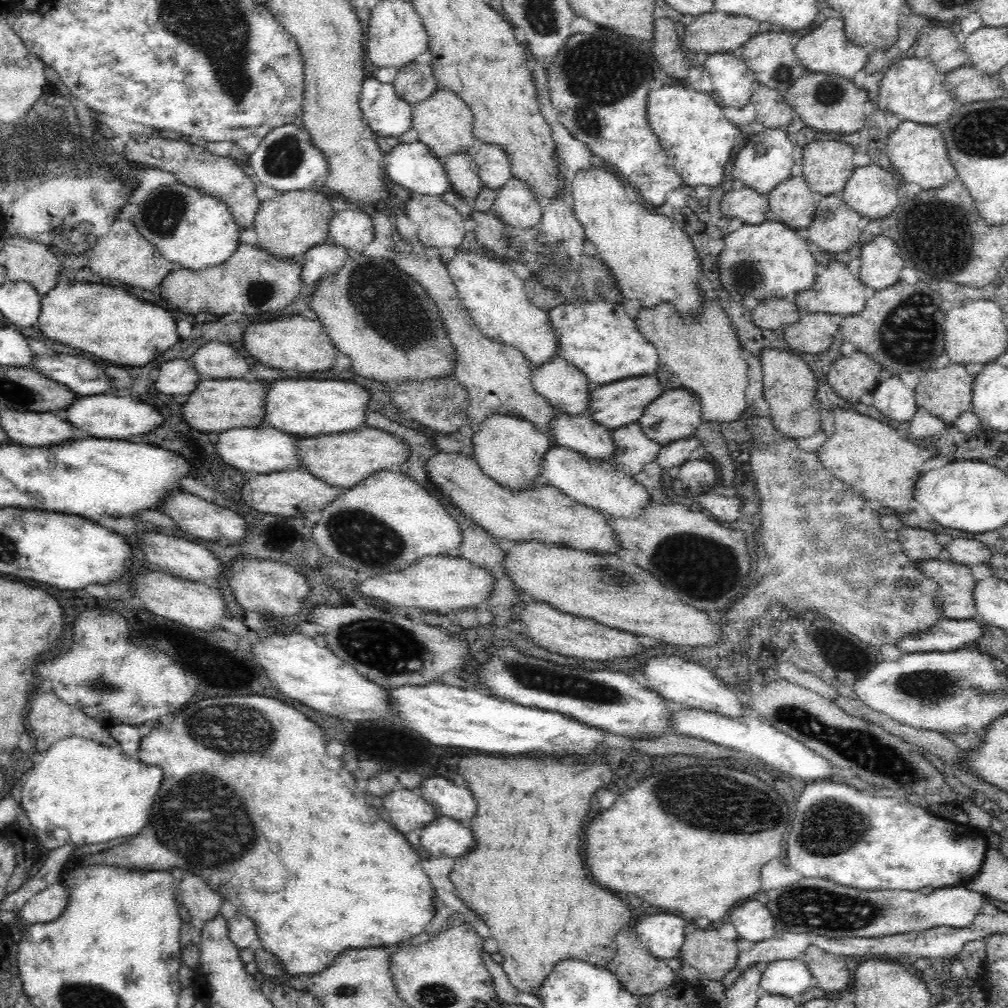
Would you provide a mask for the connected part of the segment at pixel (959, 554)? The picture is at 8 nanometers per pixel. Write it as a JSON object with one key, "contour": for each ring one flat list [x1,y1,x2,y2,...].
{"contour":[[954,538,952,542,944,545,945,557,958,564,969,566,980,566,992,562,992,552,980,542,966,538]]}

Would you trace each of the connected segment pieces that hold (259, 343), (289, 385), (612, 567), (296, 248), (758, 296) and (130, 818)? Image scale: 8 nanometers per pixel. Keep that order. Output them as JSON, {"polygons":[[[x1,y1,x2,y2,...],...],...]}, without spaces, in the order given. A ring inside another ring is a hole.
{"polygons":[[[308,313,286,314,282,316,284,320,270,320,270,322,262,322,256,326,248,326,248,330,244,332,244,344,246,350,250,352,252,358,256,358,260,364,276,368,276,370,298,370,298,372,326,372,334,366,334,358,336,358,336,348,330,344,330,338,322,323]],[[288,379,272,382,265,396,265,424,288,435,299,437,322,436,322,434,346,433,366,427,366,416,371,400,368,392,354,382,342,380]],[[522,540,506,552,507,557,501,563,504,572,512,582,528,596,540,600,563,613,590,618,610,628,632,634,650,636,666,644,678,646,714,646,720,640,722,629,711,621,707,612,684,604,678,595,668,590,647,570,637,564,630,564,621,559,620,554,584,552,583,549,568,548,562,544,546,544,542,540]],[[318,188,277,193,273,200,260,203,252,227,257,233,258,247,274,256,300,259,313,245,329,242,329,221,334,209,330,198,318,194]],[[766,220,762,224,742,224,738,230,723,237,725,247,719,254,720,283,730,295,751,294,757,302,770,297,793,299,798,292,812,288,816,280,816,262,808,242,780,221]],[[77,736,59,740,45,752,46,756,38,764,26,770,24,784,22,790,18,792,18,797,35,829,37,842,44,847,46,853,68,842,78,846,78,844,106,842,118,836,136,836,144,828,152,808,152,798,160,788,160,780,162,780,160,768,124,758,124,753,118,744,110,747],[52,826,66,828,67,839,58,841,52,835,47,835,48,828]]]}

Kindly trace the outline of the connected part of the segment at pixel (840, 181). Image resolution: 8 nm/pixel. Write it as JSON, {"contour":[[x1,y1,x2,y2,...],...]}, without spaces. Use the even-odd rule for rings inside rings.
{"contour":[[821,136,803,147,803,176,812,193,841,195,855,168,852,145]]}

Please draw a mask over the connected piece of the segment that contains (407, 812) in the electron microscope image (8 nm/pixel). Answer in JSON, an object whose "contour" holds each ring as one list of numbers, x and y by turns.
{"contour":[[398,787,382,799,382,808,388,813,392,827,404,834,412,832,416,828,422,829,428,822,432,822,438,817,437,810,431,804,428,804,422,796,413,793,412,789]]}

